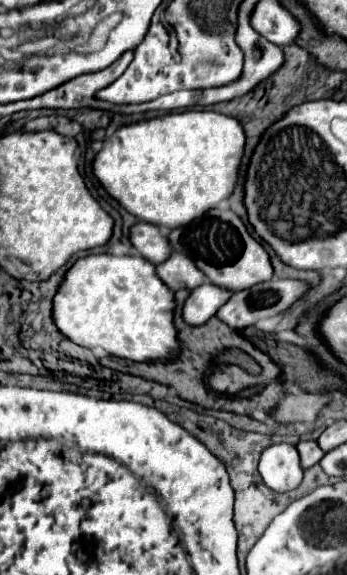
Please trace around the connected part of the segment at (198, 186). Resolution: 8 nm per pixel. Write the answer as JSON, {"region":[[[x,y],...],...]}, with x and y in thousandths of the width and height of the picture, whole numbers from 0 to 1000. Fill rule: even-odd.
{"region":[[[516,195],[481,198],[464,205],[435,205],[389,216],[349,219],[331,226],[297,250],[297,257],[268,275],[268,303],[372,372],[395,383],[418,383],[429,390],[464,397],[510,397],[562,383],[562,376],[585,376],[597,362],[625,358],[654,348],[683,317],[683,292],[700,271],[700,223],[677,205],[654,205],[625,195]]]}

